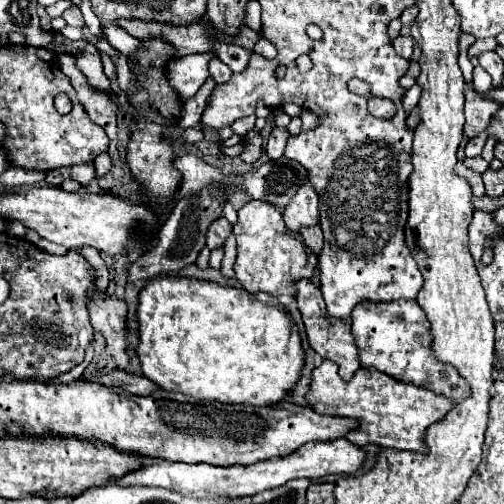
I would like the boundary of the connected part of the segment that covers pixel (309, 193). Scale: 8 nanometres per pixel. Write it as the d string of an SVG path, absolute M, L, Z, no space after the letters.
M311 183L299 187L297 195L283 211L283 221L293 233L299 233L301 229L319 223L319 197Z

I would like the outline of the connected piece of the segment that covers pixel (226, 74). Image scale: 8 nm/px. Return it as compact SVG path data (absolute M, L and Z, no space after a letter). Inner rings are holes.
M211 59L211 63L209 63L209 73L213 75L213 79L215 79L217 83L227 83L227 81L231 79L231 75L233 75L233 71L231 71L221 59Z

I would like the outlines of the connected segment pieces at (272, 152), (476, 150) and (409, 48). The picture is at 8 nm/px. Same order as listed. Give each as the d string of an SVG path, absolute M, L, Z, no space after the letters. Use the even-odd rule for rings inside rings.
M273 127L269 139L267 139L267 145L265 145L265 153L271 161L277 161L281 155L283 155L283 149L285 149L285 141L287 141L289 133L285 127Z
M483 131L479 137L469 139L469 143L465 145L465 157L479 157L483 151L483 145L487 141L487 131Z
M397 37L393 41L393 47L395 47L397 55L401 55L403 59L409 59L413 53L413 39L411 37Z

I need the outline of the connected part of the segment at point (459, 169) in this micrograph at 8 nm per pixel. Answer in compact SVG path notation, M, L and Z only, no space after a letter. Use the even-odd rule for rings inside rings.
M459 161L457 165L455 165L455 173L459 175L459 177L463 177L463 179L467 179L469 183L471 183L471 189L473 189L473 195L483 195L485 193L485 189L483 189L483 181L481 181L481 175L479 173L475 173L475 171L471 171L471 169L467 169L467 167L463 167L463 163Z

